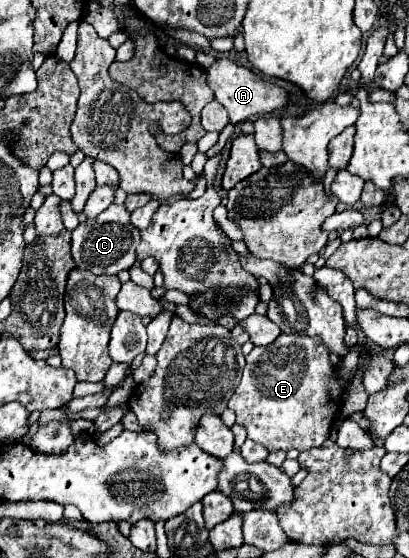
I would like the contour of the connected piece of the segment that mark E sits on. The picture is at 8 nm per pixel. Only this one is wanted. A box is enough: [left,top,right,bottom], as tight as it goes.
[228,334,342,452]

